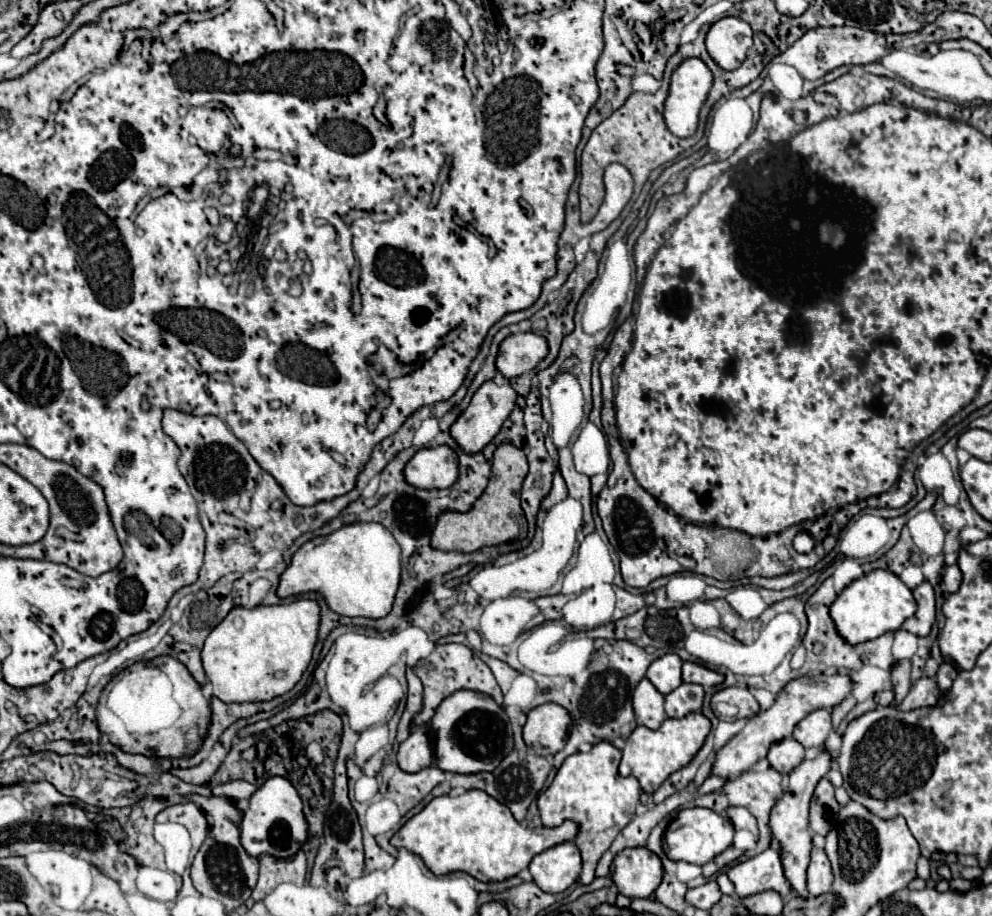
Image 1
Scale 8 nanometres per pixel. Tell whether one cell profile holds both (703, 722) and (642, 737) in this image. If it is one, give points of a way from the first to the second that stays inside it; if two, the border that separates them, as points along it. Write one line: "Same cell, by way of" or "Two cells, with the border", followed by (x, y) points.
Same cell, by way of (655, 740)

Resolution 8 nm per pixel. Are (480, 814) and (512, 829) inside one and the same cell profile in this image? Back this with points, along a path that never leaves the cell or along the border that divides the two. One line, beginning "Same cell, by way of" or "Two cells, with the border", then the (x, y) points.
Same cell, by way of (497, 821)

